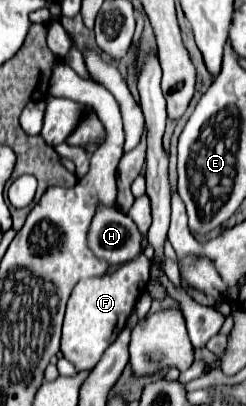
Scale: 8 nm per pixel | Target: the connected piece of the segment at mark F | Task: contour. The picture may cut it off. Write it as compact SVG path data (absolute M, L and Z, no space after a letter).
M145 193L135 199L128 215L136 223L143 235L142 252L131 262L119 266L115 272L107 272L99 278L85 278L75 288L67 302L65 322L63 322L63 336L61 336L61 352L63 356L75 366L77 372L91 370L101 360L103 352L113 344L113 340L119 336L127 316L133 312L133 306L137 302L139 292L147 286L147 256L143 254L144 248L148 245L147 233L152 222L150 199Z

